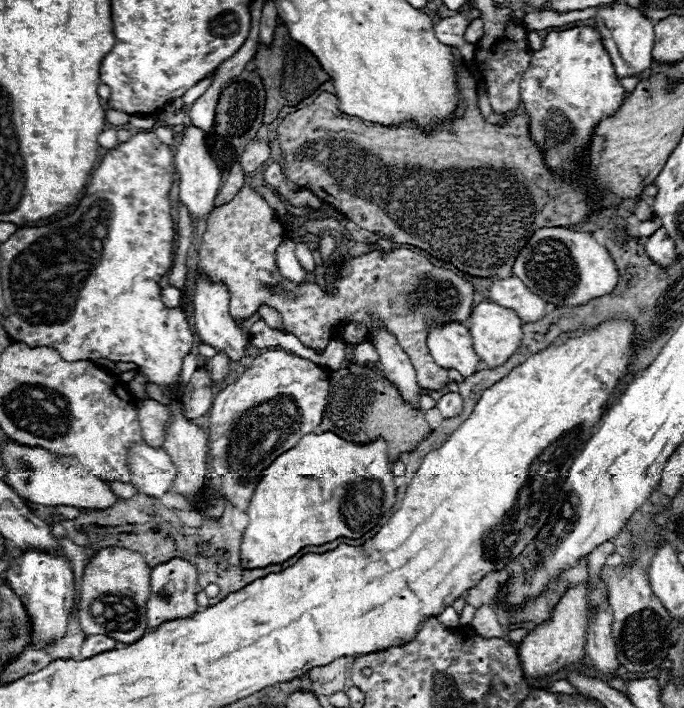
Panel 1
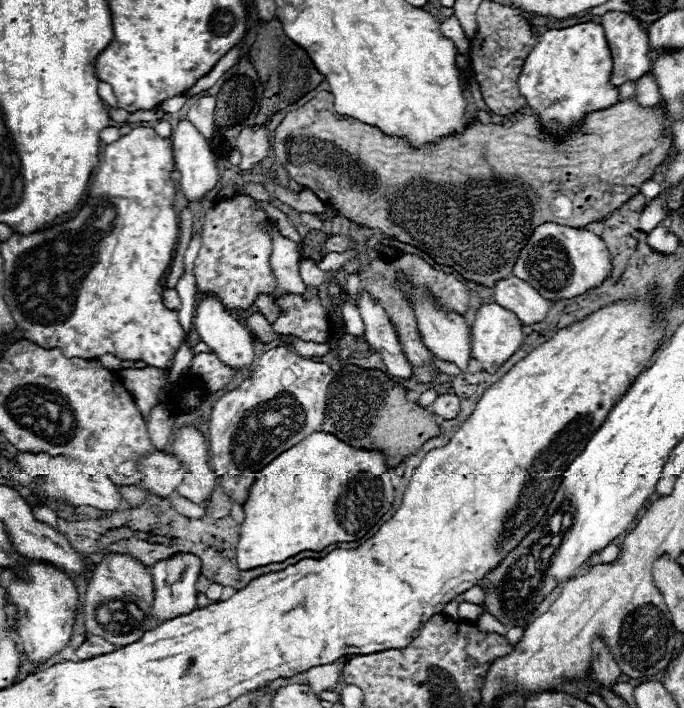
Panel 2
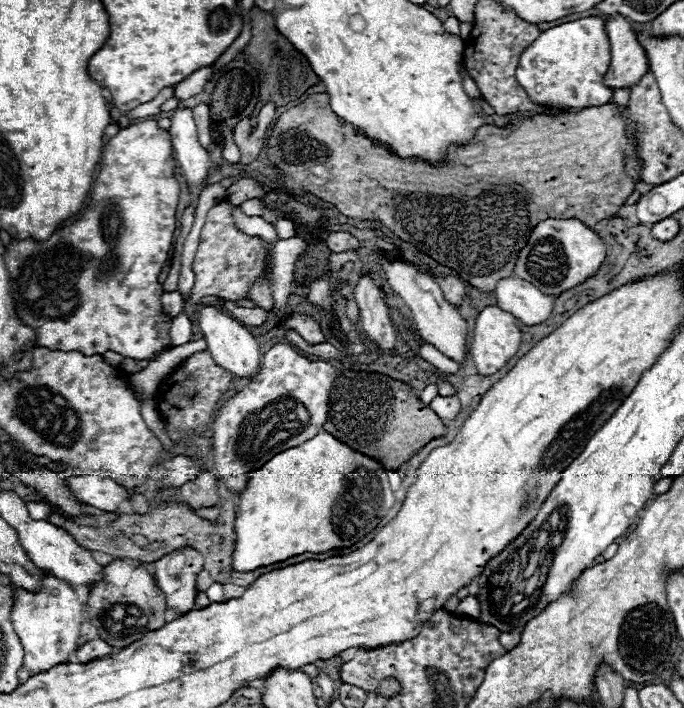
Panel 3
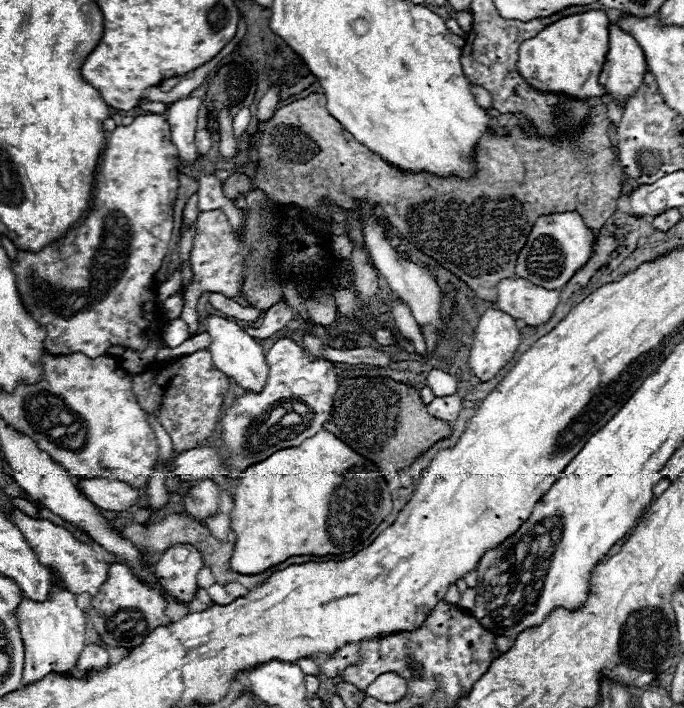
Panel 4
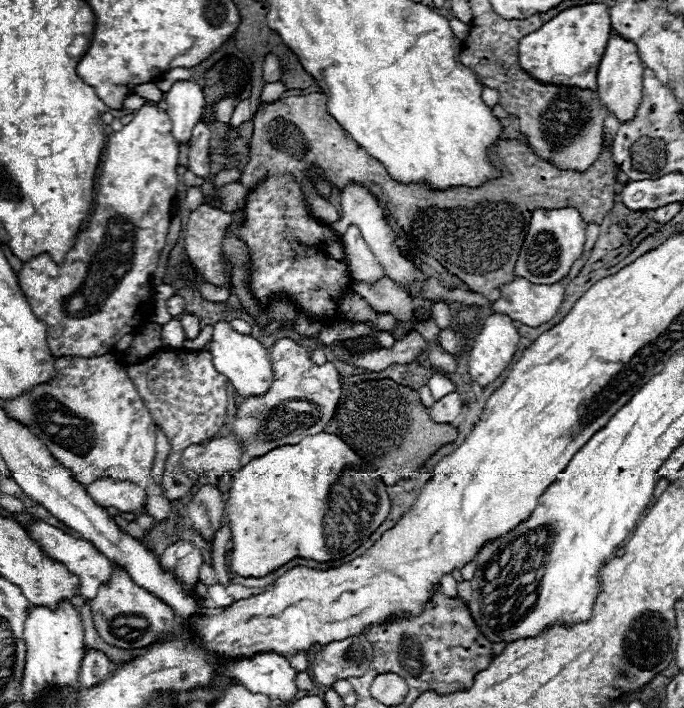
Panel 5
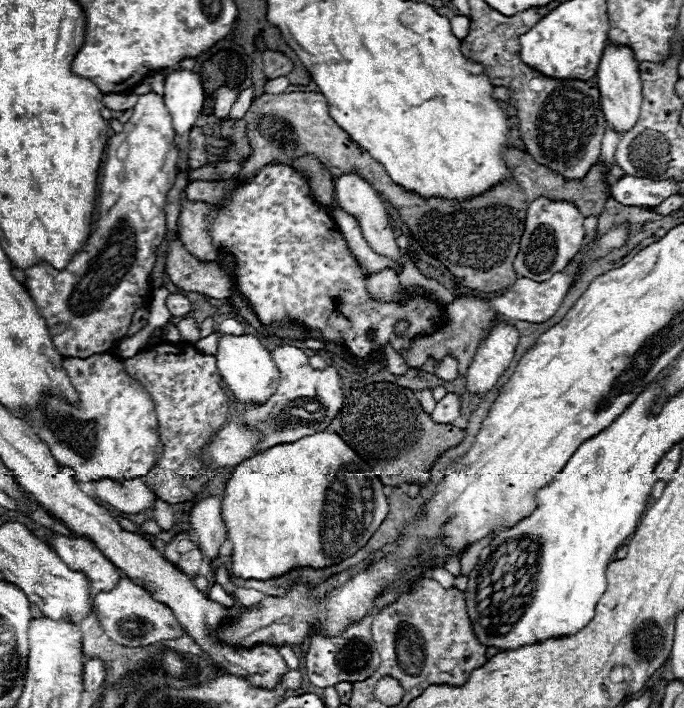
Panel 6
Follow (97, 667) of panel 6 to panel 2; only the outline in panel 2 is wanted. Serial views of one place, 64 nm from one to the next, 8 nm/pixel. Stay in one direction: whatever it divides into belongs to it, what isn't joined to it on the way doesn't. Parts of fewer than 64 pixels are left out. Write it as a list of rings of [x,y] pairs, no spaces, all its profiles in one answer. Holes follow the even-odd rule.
[[[88,636],[86,642],[80,644],[80,648],[76,650],[76,654],[78,654],[80,660],[88,660],[88,658],[92,658],[92,656],[100,656],[100,654],[104,654],[104,652],[112,652],[112,650],[116,650],[116,648],[118,648],[118,646],[114,646],[112,642],[100,638],[100,636]]]

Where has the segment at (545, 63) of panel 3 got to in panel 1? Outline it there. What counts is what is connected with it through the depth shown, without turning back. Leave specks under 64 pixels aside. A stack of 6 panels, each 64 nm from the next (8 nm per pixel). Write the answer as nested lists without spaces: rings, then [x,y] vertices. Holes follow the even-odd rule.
[[[578,26],[562,32],[550,32],[544,38],[544,46],[540,52],[532,52],[530,66],[520,80],[520,100],[530,118],[530,136],[534,144],[542,150],[546,166],[550,170],[560,172],[562,176],[574,176],[576,158],[590,144],[594,128],[606,116],[614,116],[626,100],[626,90],[620,84],[612,60],[602,46],[600,34],[590,26]]]

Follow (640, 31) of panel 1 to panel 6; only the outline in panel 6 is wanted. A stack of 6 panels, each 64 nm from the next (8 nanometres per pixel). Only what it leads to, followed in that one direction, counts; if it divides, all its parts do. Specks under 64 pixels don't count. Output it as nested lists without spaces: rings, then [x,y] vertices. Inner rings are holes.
[[[608,44],[604,48],[604,54],[598,66],[598,74],[596,74],[596,86],[600,88],[600,104],[602,104],[606,122],[612,124],[618,134],[630,130],[638,122],[638,116],[640,116],[642,80],[640,80],[638,62],[634,60],[634,52],[628,46]]]

